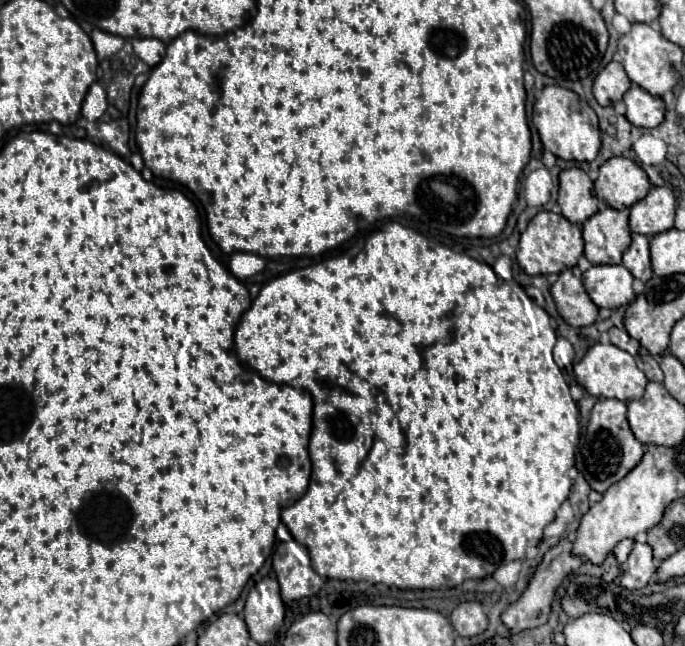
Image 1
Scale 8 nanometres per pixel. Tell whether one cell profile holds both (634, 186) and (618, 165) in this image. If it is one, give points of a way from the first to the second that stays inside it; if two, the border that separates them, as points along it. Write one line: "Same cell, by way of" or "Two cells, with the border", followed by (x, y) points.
Same cell, by way of (630, 181)

